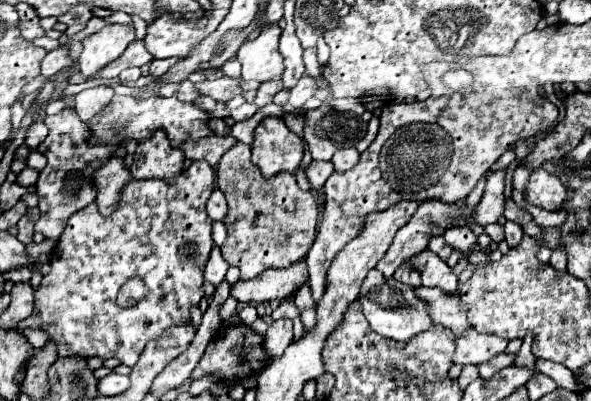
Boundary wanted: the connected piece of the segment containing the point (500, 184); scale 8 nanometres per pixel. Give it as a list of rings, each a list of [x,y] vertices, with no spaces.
[[[495,170],[487,178],[485,194],[477,206],[475,220],[481,226],[487,226],[491,222],[497,222],[497,218],[503,214],[503,204],[505,204],[505,170]]]

